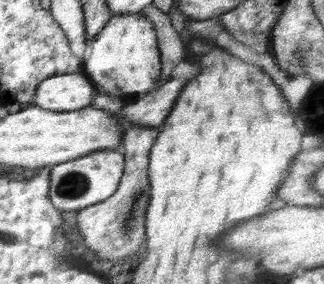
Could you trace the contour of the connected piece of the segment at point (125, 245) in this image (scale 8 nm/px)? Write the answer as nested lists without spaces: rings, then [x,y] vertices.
[[[131,124],[126,130],[120,148],[126,152],[126,174],[117,190],[103,203],[83,209],[75,216],[77,234],[83,238],[88,253],[93,252],[96,261],[115,264],[119,260],[133,260],[145,242],[145,212],[150,206],[150,150],[161,129],[155,126]]]

